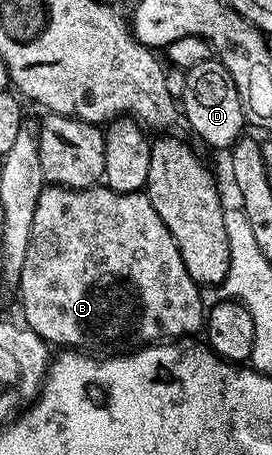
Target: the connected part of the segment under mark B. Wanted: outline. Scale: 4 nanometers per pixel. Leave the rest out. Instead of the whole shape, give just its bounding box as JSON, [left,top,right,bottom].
[18,184,206,356]

